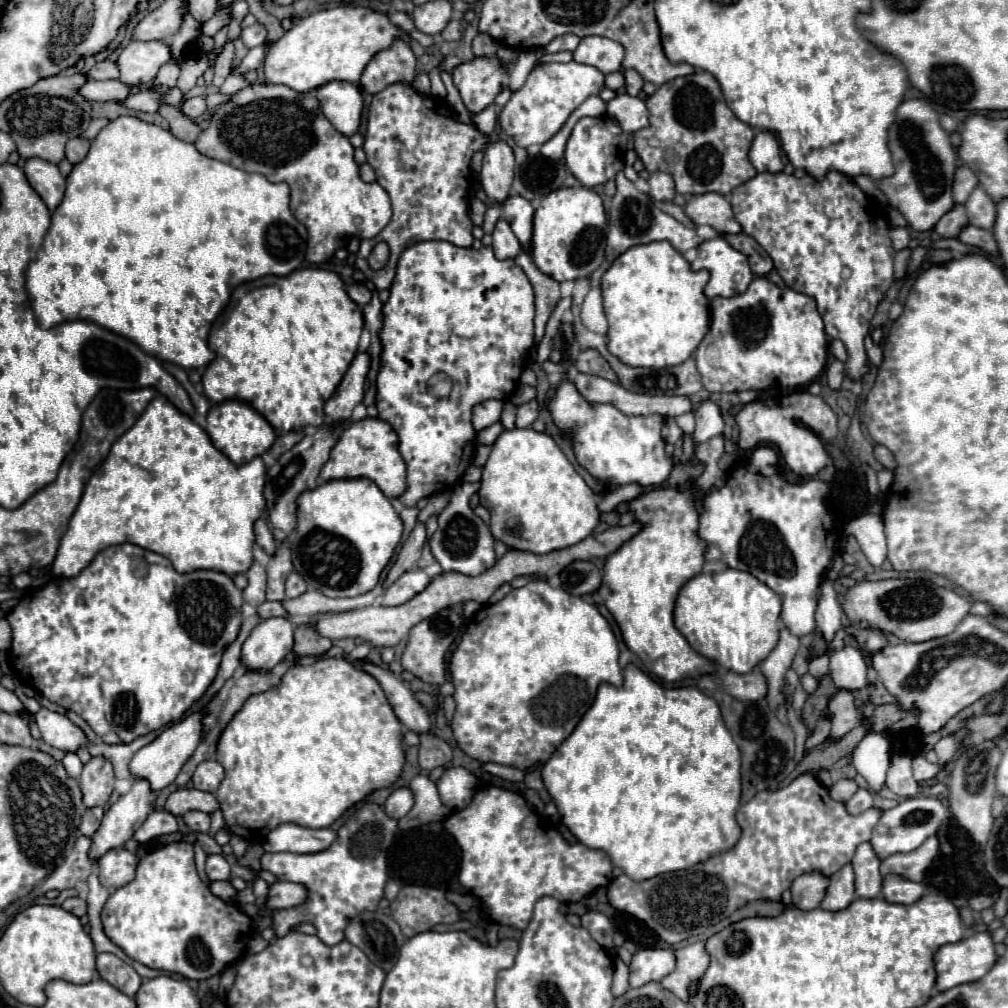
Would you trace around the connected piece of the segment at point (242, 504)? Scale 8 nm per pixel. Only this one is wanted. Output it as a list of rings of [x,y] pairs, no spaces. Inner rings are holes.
[[[156,396],[146,412],[136,420],[136,424],[124,432],[114,444],[112,444],[112,450],[110,454],[106,456],[106,460],[100,464],[100,468],[92,474],[92,478],[88,480],[86,488],[84,488],[84,494],[82,494],[82,500],[70,520],[70,526],[66,530],[66,534],[62,536],[60,540],[60,548],[58,548],[58,554],[56,554],[56,560],[54,560],[54,566],[52,566],[52,572],[56,576],[64,576],[64,578],[72,578],[72,576],[78,576],[78,572],[82,572],[82,568],[86,568],[92,558],[108,548],[108,546],[116,546],[116,544],[124,544],[124,542],[132,542],[132,544],[138,544],[142,548],[148,548],[152,552],[158,552],[162,556],[166,556],[174,568],[178,572],[194,572],[194,570],[218,570],[218,572],[226,572],[228,576],[236,576],[236,574],[246,574],[248,568],[252,566],[254,562],[254,554],[252,554],[252,546],[254,546],[254,522],[258,518],[262,518],[266,514],[266,500],[262,496],[262,490],[264,490],[264,480],[266,480],[266,464],[262,462],[262,458],[254,458],[252,462],[248,464],[232,464],[230,458],[226,458],[220,450],[214,448],[214,444],[210,442],[208,434],[190,418],[186,416],[184,412],[178,412],[178,408],[174,408],[174,404],[170,404],[170,400],[166,400],[166,396]]]

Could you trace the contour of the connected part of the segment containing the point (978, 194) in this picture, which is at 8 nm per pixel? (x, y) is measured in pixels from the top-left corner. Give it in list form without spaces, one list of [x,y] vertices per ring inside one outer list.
[[[976,188],[964,206],[966,206],[970,224],[992,230],[996,220],[996,204],[990,200],[990,196],[982,188]]]

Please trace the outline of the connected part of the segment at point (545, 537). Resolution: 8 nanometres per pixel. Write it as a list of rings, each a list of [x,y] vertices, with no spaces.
[[[532,428],[504,430],[492,446],[488,462],[482,468],[482,486],[478,490],[480,504],[490,510],[490,532],[510,550],[546,554],[582,542],[600,522],[596,494],[568,462],[558,444],[544,432]]]

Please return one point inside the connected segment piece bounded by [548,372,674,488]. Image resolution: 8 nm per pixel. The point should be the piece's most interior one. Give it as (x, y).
(617, 449)

